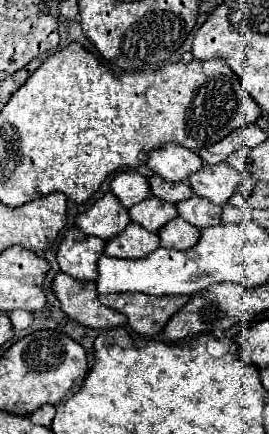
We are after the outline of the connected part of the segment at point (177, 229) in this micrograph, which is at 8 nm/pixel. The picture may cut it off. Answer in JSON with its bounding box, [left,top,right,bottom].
[157,217,199,249]

